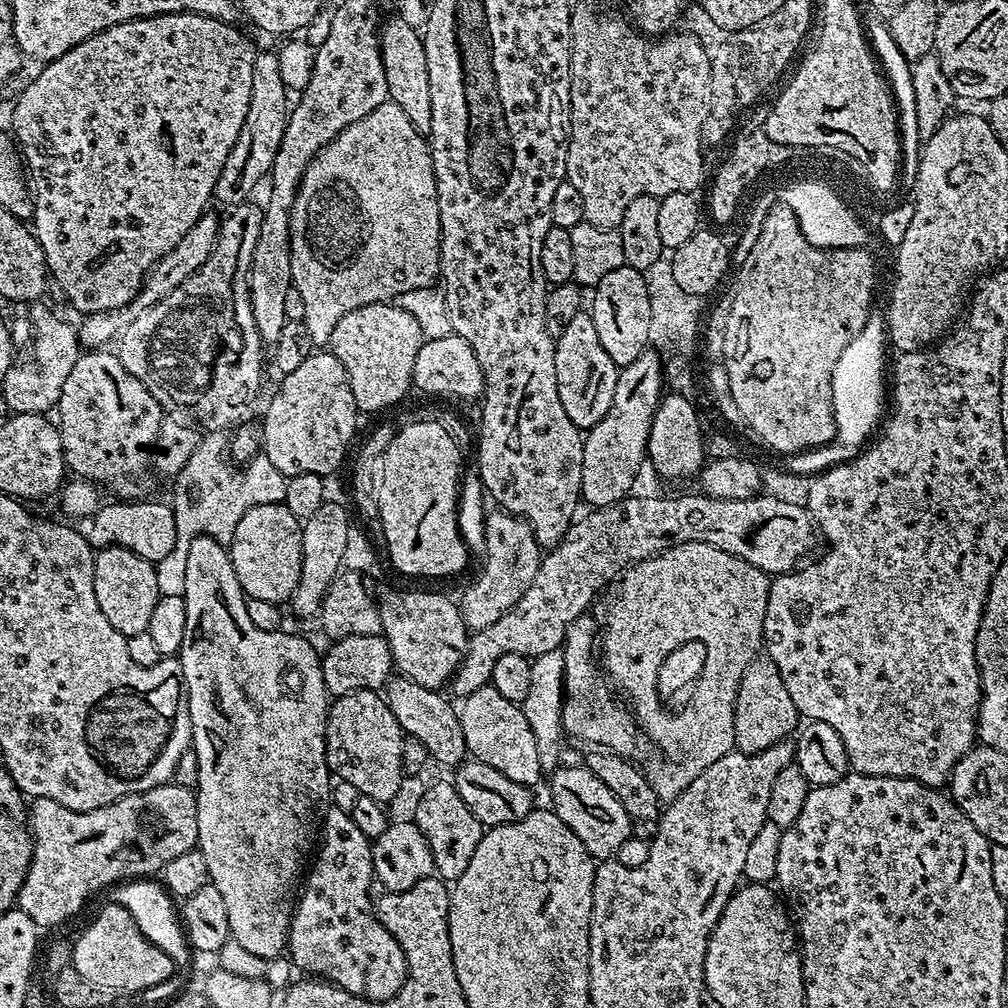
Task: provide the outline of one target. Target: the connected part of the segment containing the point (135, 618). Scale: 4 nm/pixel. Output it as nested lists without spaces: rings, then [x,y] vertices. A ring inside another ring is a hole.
[[[119,546],[99,549],[95,558],[94,595],[98,597],[98,606],[102,606],[102,614],[106,614],[110,626],[126,637],[146,632],[150,614],[162,595],[160,580],[156,577],[157,565]]]

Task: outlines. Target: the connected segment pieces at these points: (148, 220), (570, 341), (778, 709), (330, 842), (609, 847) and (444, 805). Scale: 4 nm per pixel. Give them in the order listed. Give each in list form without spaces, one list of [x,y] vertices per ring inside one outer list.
[[[167,12],[161,16],[143,16],[141,20],[127,20],[83,40],[57,60],[47,61],[41,67],[44,69],[21,90],[12,108],[11,131],[22,153],[34,197],[32,220],[36,241],[44,251],[51,279],[60,283],[61,290],[80,314],[126,307],[156,261],[182,242],[186,230],[190,230],[209,207],[208,200],[210,204],[216,191],[216,179],[220,177],[234,142],[238,142],[242,122],[246,122],[246,110],[250,110],[250,86],[254,82],[257,49],[232,27],[236,26],[193,12]]]
[[[581,310],[574,314],[566,330],[555,337],[554,343],[554,370],[558,382],[558,398],[562,398],[562,410],[566,410],[570,422],[574,422],[576,428],[593,428],[614,402],[614,390],[620,377],[618,366],[610,354],[602,350],[602,342],[598,342],[598,330],[594,330],[594,322],[587,311]]]
[[[767,658],[750,661],[742,674],[736,695],[735,751],[758,754],[774,746],[779,740],[789,739],[797,727],[796,720],[798,721],[798,713],[790,698],[790,690],[786,690],[786,682],[782,682],[782,674],[778,674],[778,666],[774,666],[774,662]]]
[[[332,808],[326,812],[323,813],[322,827],[318,832],[318,847],[311,861],[312,873],[308,876],[308,885],[305,888],[303,885],[302,895],[294,905],[286,952],[304,971],[301,973],[315,974],[364,1000],[388,1000],[400,993],[400,987],[408,977],[408,963],[402,946],[398,946],[390,930],[386,930],[386,926],[382,926],[376,917],[373,897],[368,897],[368,891],[374,888],[372,841],[362,834],[362,830],[358,830],[358,826],[354,826],[351,815],[345,809],[343,812],[340,808]]]
[[[580,766],[580,768],[557,767],[556,771],[551,773],[550,780],[552,780],[551,811],[556,812],[558,818],[562,818],[562,822],[566,822],[566,826],[570,826],[570,830],[574,830],[574,834],[578,834],[582,846],[586,846],[586,850],[594,858],[615,857],[618,848],[633,835],[634,821],[631,816],[626,814],[622,802],[618,802],[618,798],[614,798],[612,791],[587,766]]]
[[[440,780],[432,784],[420,796],[416,804],[414,822],[418,830],[426,838],[430,846],[430,854],[434,858],[435,875],[445,882],[454,882],[470,866],[470,858],[474,858],[474,850],[478,850],[478,842],[486,831],[485,825],[462,802],[455,783]]]

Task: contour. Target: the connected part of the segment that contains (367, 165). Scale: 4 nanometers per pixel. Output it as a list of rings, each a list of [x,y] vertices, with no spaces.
[[[387,102],[378,106],[372,113],[366,114],[360,121],[354,122],[351,126],[341,132],[336,139],[319,153],[320,176],[305,175],[296,196],[295,211],[304,212],[304,229],[298,231],[291,237],[292,253],[292,283],[291,287],[296,288],[302,294],[302,301],[305,307],[303,318],[306,330],[310,330],[310,338],[313,345],[324,346],[332,339],[334,326],[338,324],[338,318],[346,318],[350,310],[358,310],[362,306],[371,304],[382,304],[392,302],[396,296],[404,294],[408,290],[419,288],[431,288],[437,283],[440,275],[440,211],[436,201],[436,175],[432,169],[432,153],[427,139],[418,131],[398,110],[394,103]]]

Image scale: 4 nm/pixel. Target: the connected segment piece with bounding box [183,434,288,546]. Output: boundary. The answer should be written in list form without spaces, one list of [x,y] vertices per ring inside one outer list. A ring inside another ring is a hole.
[[[205,435],[194,454],[190,454],[190,462],[184,467],[183,475],[188,476],[188,484],[196,495],[192,500],[188,524],[196,528],[192,530],[197,533],[228,546],[232,543],[238,522],[242,522],[242,514],[254,506],[283,502],[288,481],[274,466],[274,462],[270,462],[270,458],[263,454],[257,454],[241,472],[232,472],[231,466],[224,461],[224,444],[216,436],[218,435]]]

